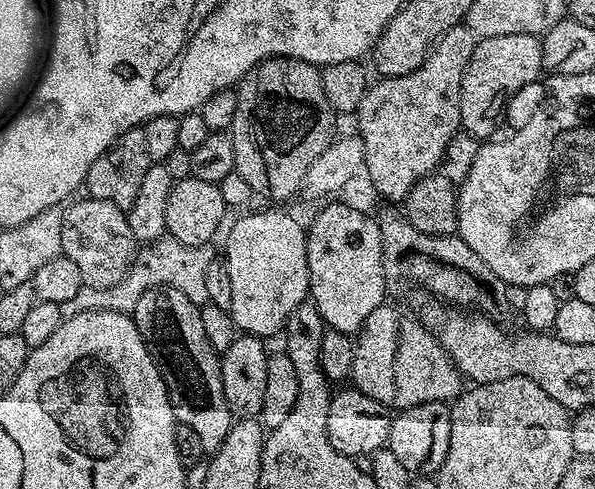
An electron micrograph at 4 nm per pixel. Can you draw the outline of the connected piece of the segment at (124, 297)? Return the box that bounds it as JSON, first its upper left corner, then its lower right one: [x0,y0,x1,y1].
[59,235,218,317]

